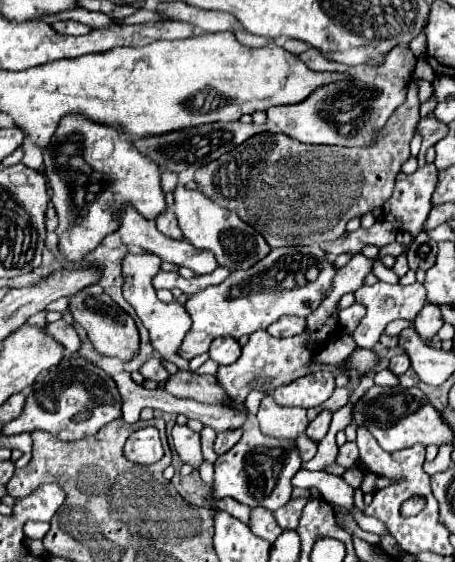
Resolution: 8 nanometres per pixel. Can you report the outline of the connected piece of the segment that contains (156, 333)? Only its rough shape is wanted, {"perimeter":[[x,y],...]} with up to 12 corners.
{"perimeter":[[123,258],[123,296],[149,330],[153,348],[189,372],[179,356],[191,316],[157,300],[151,280],[161,258]]}

